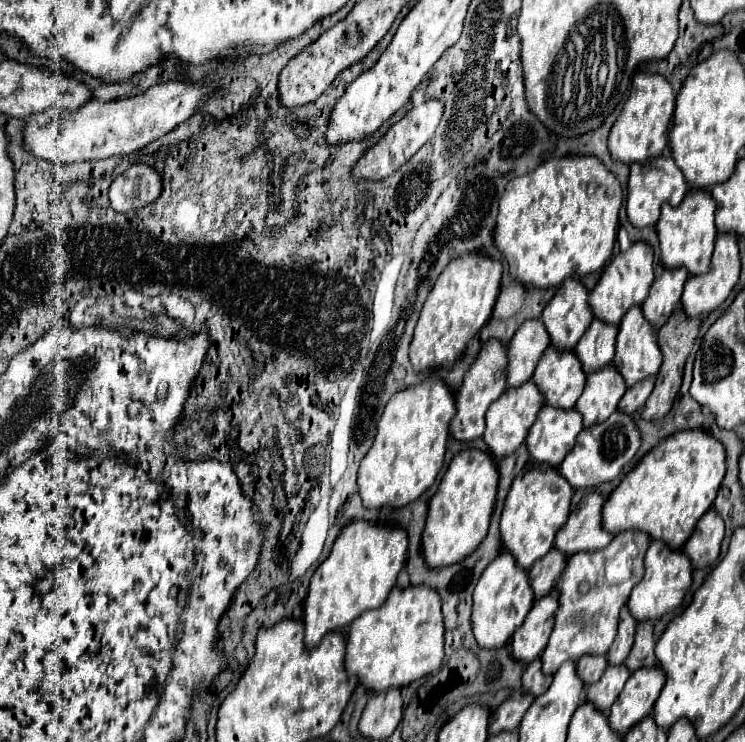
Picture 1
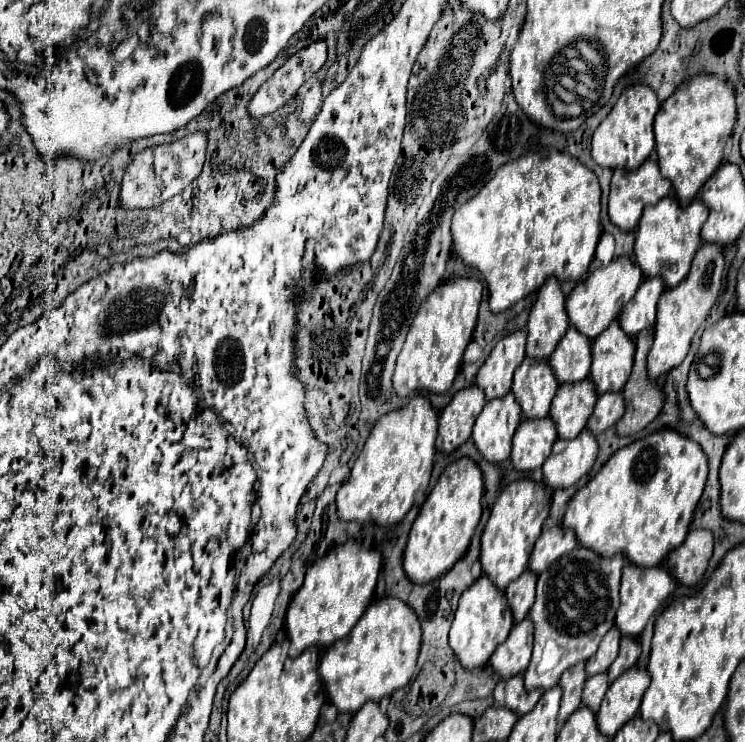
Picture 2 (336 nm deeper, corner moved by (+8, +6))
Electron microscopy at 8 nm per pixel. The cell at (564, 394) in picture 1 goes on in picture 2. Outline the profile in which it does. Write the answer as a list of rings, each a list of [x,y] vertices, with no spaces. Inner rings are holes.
[[[526,357],[514,371],[512,393],[522,407],[524,419],[548,417],[550,403],[558,391],[558,381],[548,361],[534,361]]]

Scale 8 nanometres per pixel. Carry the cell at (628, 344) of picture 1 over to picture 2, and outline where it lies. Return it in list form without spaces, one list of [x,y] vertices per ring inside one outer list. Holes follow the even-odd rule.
[[[614,319],[610,327],[600,333],[592,343],[592,369],[590,377],[596,391],[622,391],[634,365],[634,339],[626,335]]]

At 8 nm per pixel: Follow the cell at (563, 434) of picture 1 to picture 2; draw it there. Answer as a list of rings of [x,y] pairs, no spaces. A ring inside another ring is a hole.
[[[550,417],[546,419],[524,419],[518,425],[518,433],[514,433],[512,445],[512,465],[518,471],[534,471],[544,459],[550,455],[554,441],[558,439],[558,431]]]

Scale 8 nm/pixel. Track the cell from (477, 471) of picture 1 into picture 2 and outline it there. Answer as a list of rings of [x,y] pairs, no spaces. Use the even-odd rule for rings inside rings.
[[[460,457],[450,463],[428,499],[420,507],[420,513],[410,529],[408,545],[404,549],[404,571],[414,583],[428,583],[446,573],[468,549],[470,539],[480,523],[482,515],[484,477],[480,467],[470,457]]]

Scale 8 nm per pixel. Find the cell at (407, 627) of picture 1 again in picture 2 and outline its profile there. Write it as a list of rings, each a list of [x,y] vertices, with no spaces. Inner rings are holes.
[[[382,597],[372,601],[362,619],[358,621],[358,625],[348,633],[348,637],[330,645],[320,659],[318,673],[326,685],[330,703],[334,703],[340,713],[356,713],[366,701],[380,701],[384,695],[408,685],[416,671],[420,645],[422,645],[422,627],[418,625],[414,609],[410,609],[404,601],[398,601],[396,597]]]

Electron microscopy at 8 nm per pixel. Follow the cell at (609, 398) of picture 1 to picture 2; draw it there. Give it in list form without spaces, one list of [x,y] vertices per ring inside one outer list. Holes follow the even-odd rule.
[[[590,379],[578,383],[562,383],[550,409],[550,417],[556,423],[558,437],[576,437],[586,427],[596,399],[598,393],[594,393],[594,383]]]

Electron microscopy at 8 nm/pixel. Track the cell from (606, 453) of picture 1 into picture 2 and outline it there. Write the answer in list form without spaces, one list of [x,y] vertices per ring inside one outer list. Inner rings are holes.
[[[584,429],[576,439],[558,439],[552,447],[552,455],[542,465],[546,487],[572,487],[590,473],[598,457],[598,449],[598,441],[588,429]]]

